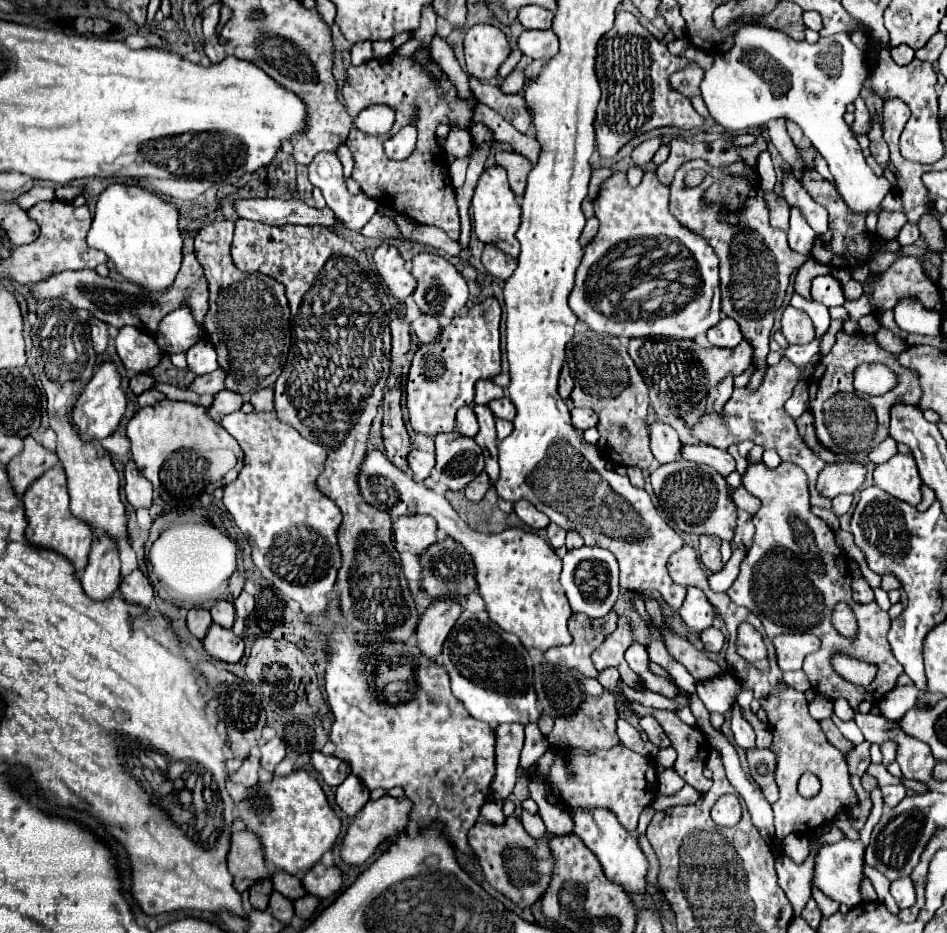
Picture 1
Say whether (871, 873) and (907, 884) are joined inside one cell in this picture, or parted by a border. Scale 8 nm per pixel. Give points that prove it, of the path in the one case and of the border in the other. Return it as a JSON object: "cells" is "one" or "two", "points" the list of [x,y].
{"cells":"two","points":[[891,881],[890,893],[891,896],[893,896],[893,898],[895,899],[896,905],[898,906],[899,910]]}

